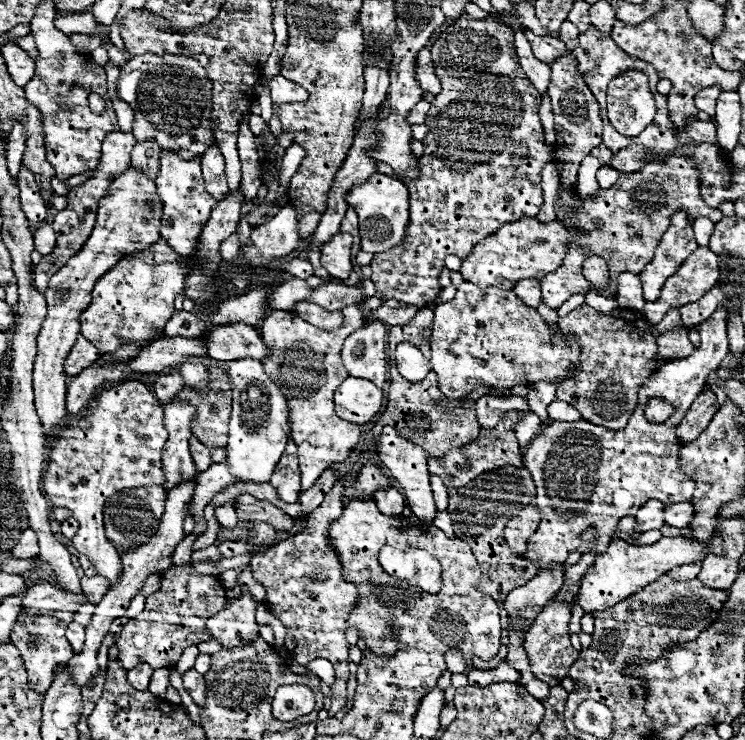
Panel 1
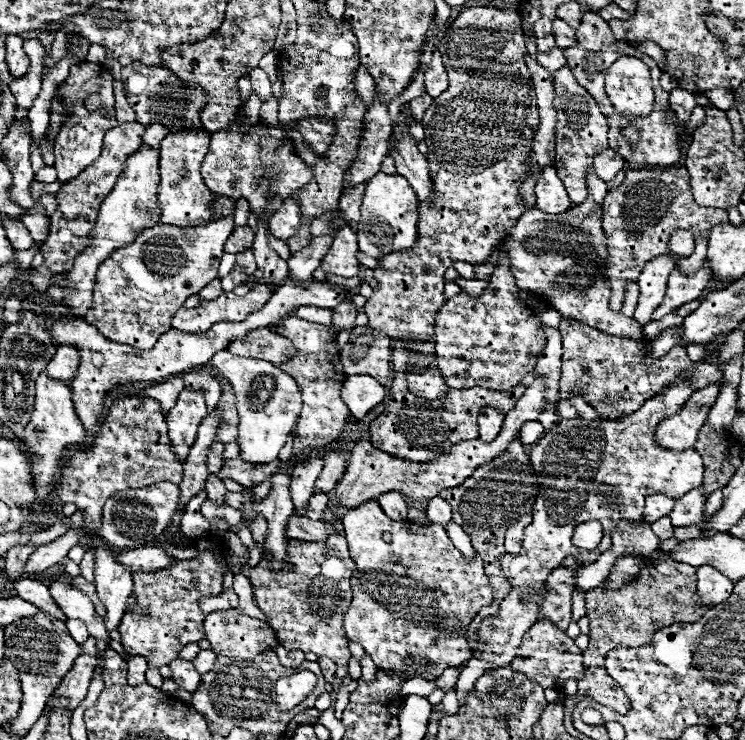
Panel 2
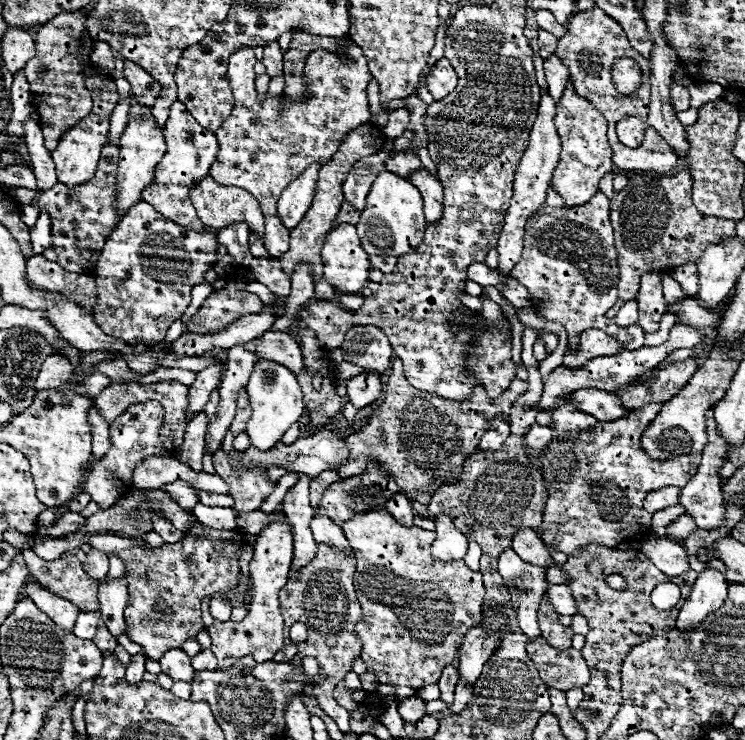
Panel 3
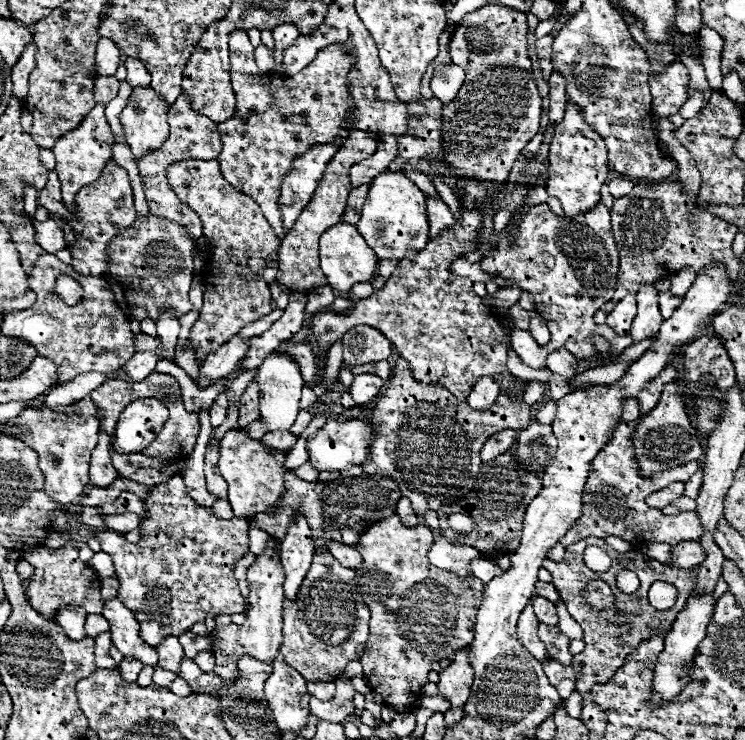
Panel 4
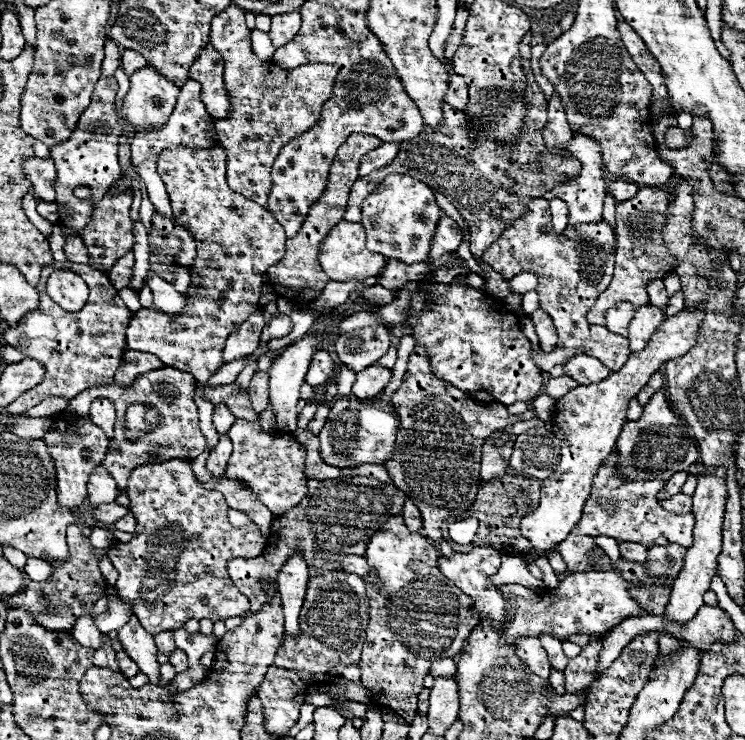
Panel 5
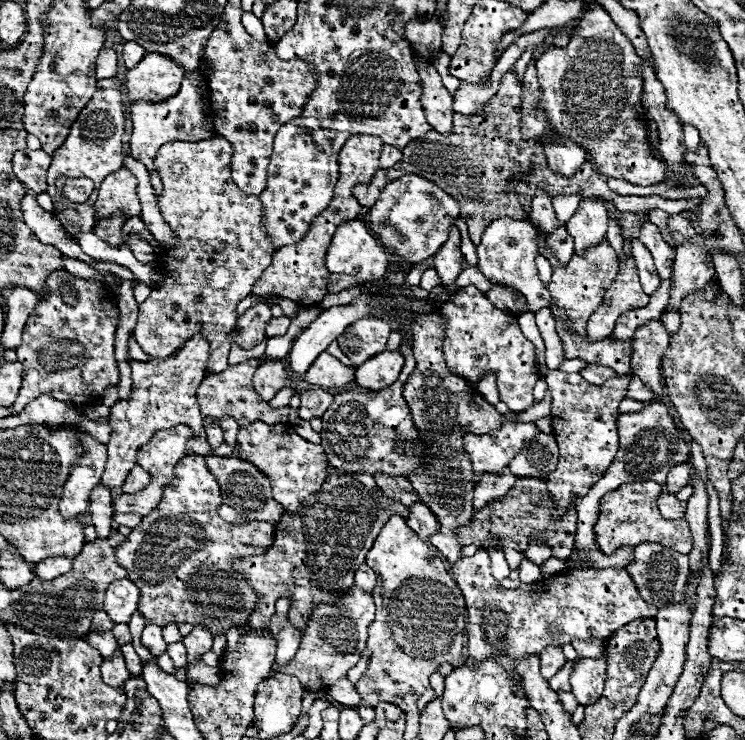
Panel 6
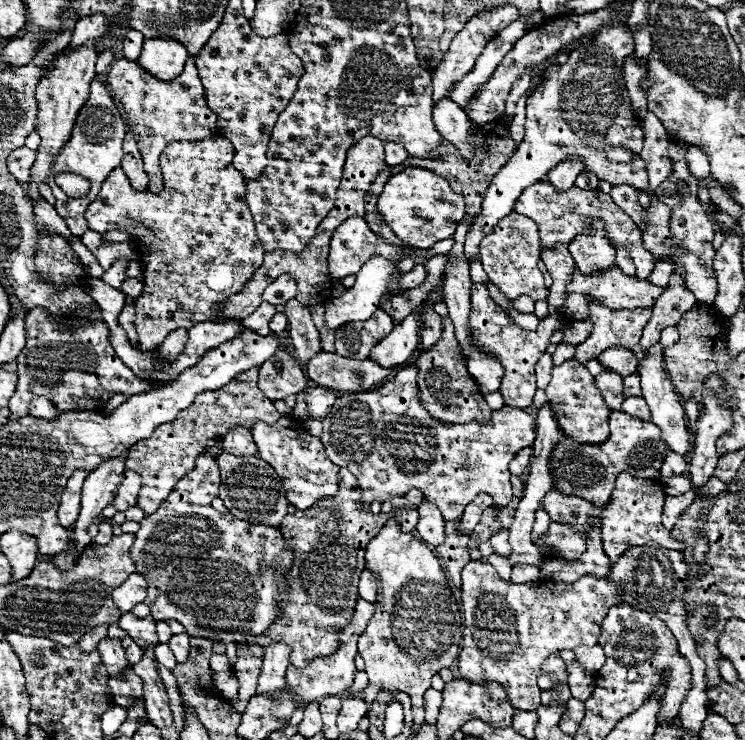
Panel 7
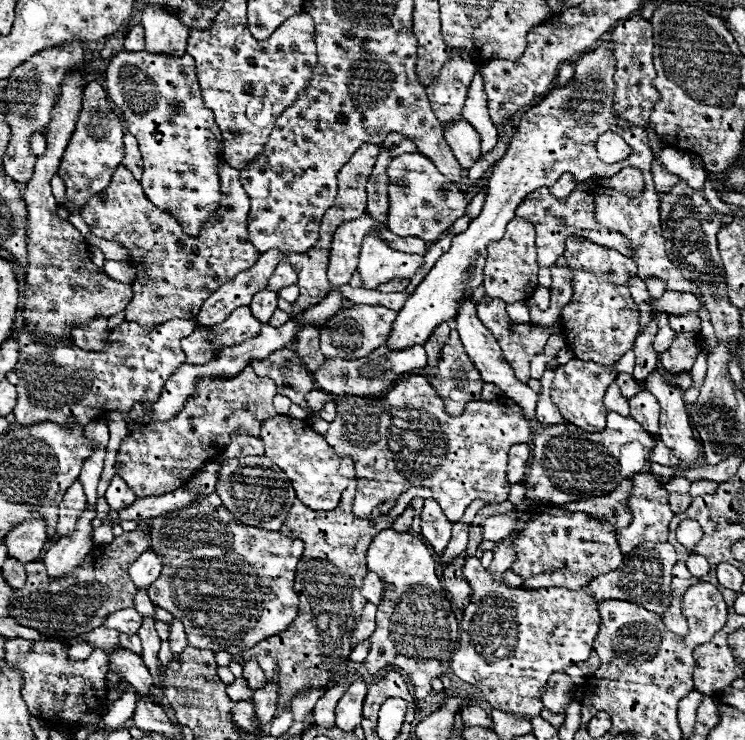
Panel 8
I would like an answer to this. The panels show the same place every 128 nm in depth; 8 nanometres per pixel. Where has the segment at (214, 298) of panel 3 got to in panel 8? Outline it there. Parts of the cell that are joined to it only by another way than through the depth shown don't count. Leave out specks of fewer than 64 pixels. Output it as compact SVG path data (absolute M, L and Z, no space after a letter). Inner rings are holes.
M222 160L218 174L222 192L218 210L206 220L198 238L190 238L170 212L158 210L124 166L118 166L110 184L94 194L82 208L80 216L92 234L124 244L130 254L128 262L136 268L136 280L132 282L134 298L126 306L128 322L138 322L144 330L150 330L150 326L158 326L170 318L196 320L202 302L206 302L218 286L224 286L234 280L236 274L258 262L260 252L254 250L248 240L246 220L250 198L238 180L240 172Z

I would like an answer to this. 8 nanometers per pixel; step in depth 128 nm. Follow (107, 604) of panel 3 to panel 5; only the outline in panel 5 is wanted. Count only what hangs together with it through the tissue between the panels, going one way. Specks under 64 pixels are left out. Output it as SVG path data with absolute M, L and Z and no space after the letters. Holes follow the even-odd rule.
M134 614L130 616L130 622L126 622L126 626L122 626L122 630L118 630L118 640L120 640L124 652L130 656L130 660L136 662L140 672L144 672L148 676L150 684L158 684L160 664L156 662L154 638L150 634L146 634L146 630L140 626L140 622Z

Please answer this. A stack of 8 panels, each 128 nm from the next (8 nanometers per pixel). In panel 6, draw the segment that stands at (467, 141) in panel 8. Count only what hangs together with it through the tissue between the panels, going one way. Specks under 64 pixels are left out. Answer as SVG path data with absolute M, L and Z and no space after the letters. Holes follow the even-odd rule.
M414 54L414 60L416 60L416 66L418 66L418 82L422 86L422 108L424 108L424 114L426 114L426 120L428 124L448 136L452 132L452 94L444 88L442 80L440 80L440 74L436 72L436 68L420 58L418 54Z

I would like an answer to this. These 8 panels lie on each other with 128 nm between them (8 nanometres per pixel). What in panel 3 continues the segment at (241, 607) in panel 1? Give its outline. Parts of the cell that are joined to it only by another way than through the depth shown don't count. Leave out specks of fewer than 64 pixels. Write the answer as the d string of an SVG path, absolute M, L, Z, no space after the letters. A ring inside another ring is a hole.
M288 518L270 522L258 536L254 544L254 558L250 562L250 578L252 578L252 602L248 604L248 614L242 622L216 620L210 624L208 634L212 638L212 652L218 658L218 668L228 668L238 662L242 656L254 656L256 660L272 660L274 654L284 646L284 620L278 608L278 592L286 586L288 572L294 556L292 542L292 526Z

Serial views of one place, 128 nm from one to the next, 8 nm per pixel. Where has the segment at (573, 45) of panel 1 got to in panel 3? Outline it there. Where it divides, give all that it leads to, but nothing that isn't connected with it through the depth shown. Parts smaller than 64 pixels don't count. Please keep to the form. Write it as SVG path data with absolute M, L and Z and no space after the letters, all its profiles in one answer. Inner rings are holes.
M536 10L536 18L538 18L540 28L544 28L550 34L554 34L556 38L562 38L562 34L566 34L566 26L558 24L548 10Z

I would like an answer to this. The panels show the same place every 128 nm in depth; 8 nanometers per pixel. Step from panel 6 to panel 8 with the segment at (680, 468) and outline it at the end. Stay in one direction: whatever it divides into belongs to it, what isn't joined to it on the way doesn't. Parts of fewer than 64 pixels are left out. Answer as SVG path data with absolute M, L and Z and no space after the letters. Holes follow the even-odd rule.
M656 442L656 448L652 450L652 456L650 456L652 462L656 464L662 464L662 466L670 466L670 468L676 468L680 464L680 460L672 454L672 450L664 444L664 442Z

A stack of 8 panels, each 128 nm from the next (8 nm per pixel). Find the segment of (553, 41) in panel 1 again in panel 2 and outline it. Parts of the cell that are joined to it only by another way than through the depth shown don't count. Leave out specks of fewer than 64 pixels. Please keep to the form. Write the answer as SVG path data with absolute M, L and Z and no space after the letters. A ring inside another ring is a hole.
M554 46L554 50L548 50L546 54L538 52L536 60L538 60L538 64L542 64L550 74L554 74L556 70L560 70L560 68L566 64L564 50L562 50L562 48L558 48L558 46Z

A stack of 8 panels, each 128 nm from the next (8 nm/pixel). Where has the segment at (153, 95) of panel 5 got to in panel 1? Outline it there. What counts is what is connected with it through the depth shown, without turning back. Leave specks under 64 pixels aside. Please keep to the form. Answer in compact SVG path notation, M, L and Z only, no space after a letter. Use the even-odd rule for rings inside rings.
M128 168L124 174L120 174L116 180L112 180L112 184L108 186L104 198L98 204L98 218L96 218L96 226L88 238L88 242L82 246L82 250L70 258L66 262L64 268L60 268L52 278L50 284L44 292L44 298L48 302L48 316L42 324L42 330L38 334L38 356L34 362L34 394L36 394L36 412L42 420L44 432L46 436L50 436L50 432L58 430L64 426L68 412L66 412L66 374L64 374L64 360L66 354L72 350L80 328L78 328L78 318L80 314L86 310L86 306L90 304L90 296L92 296L92 288L96 286L96 282L102 278L102 274L106 274L106 270L110 270L110 266L116 266L118 260L122 260L122 256L126 254L136 254L138 250L146 250L146 246L152 246L154 242L160 240L160 220L162 220L162 200L156 194L156 186L152 180L148 180L138 168Z

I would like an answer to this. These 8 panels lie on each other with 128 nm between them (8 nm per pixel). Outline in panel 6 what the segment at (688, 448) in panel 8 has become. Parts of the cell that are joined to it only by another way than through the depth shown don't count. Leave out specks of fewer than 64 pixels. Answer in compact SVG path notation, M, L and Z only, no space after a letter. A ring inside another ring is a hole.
M660 318L650 320L648 324L642 324L634 332L632 340L632 370L636 376L640 376L646 386L650 386L656 392L656 400L664 400L664 384L660 376L660 358L664 356L664 350L668 348L670 332L660 322Z

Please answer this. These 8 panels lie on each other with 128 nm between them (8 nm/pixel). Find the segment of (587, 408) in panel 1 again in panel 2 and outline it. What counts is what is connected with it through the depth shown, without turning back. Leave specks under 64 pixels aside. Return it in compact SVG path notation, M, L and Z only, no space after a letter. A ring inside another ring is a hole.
M562 320L560 332L562 332L562 376L560 376L562 398L574 398L574 396L586 398L586 402L590 402L590 406L594 406L594 410L598 410L598 416L602 420L618 420L618 418L624 418L626 414L632 414L634 410L638 410L638 406L642 406L642 402L646 402L648 398L658 394L668 382L674 382L680 374L686 374L686 380L690 384L694 384L696 388L712 386L712 384L722 388L726 384L724 372L716 364L706 362L706 364L692 368L692 362L690 362L684 346L674 346L670 350L670 354L666 354L666 358L652 358L643 350L638 352L638 342L642 342L642 339L616 337L606 334L602 330L590 330L590 326L582 326L582 322Z

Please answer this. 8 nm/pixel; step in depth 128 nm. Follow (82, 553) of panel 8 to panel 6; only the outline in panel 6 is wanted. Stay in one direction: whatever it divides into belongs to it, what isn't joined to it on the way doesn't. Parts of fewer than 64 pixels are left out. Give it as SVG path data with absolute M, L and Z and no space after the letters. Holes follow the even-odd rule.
M194 336L190 338L178 354L160 360L152 358L150 362L136 362L128 360L132 368L132 394L130 398L116 402L112 406L112 432L110 432L110 442L108 446L108 462L102 474L102 484L116 488L122 486L126 480L126 474L136 466L136 454L138 450L158 432L166 428L174 428L178 424L186 424L194 428L194 440L188 442L190 454L196 456L208 456L212 454L212 448L206 442L204 426L202 426L202 416L198 410L196 402L196 390L204 378L204 364L208 360L208 342L204 336ZM120 412L120 416L116 414Z

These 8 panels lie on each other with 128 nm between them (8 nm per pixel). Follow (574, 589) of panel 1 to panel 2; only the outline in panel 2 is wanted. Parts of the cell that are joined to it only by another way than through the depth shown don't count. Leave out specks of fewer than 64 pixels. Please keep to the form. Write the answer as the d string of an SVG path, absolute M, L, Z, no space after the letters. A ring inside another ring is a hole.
M578 566L570 568L558 568L550 574L548 588L550 594L546 594L544 606L540 608L540 618L550 618L560 630L566 630L570 624L570 610L572 610L572 592L576 588L574 574Z

